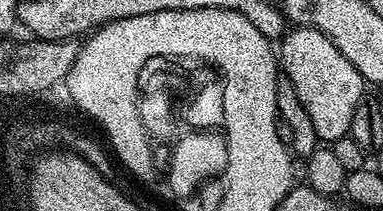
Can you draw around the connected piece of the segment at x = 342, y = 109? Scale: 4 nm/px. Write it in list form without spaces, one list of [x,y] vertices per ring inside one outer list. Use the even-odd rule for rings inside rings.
[[[311,25],[290,29],[280,39],[279,66],[284,77],[295,84],[295,92],[299,92],[299,100],[303,100],[303,108],[307,108],[307,116],[311,116],[311,124],[315,124],[315,132],[322,143],[332,144],[348,135],[351,128],[351,116],[355,116],[355,108],[367,94],[367,83],[339,52],[339,48],[323,36]]]

